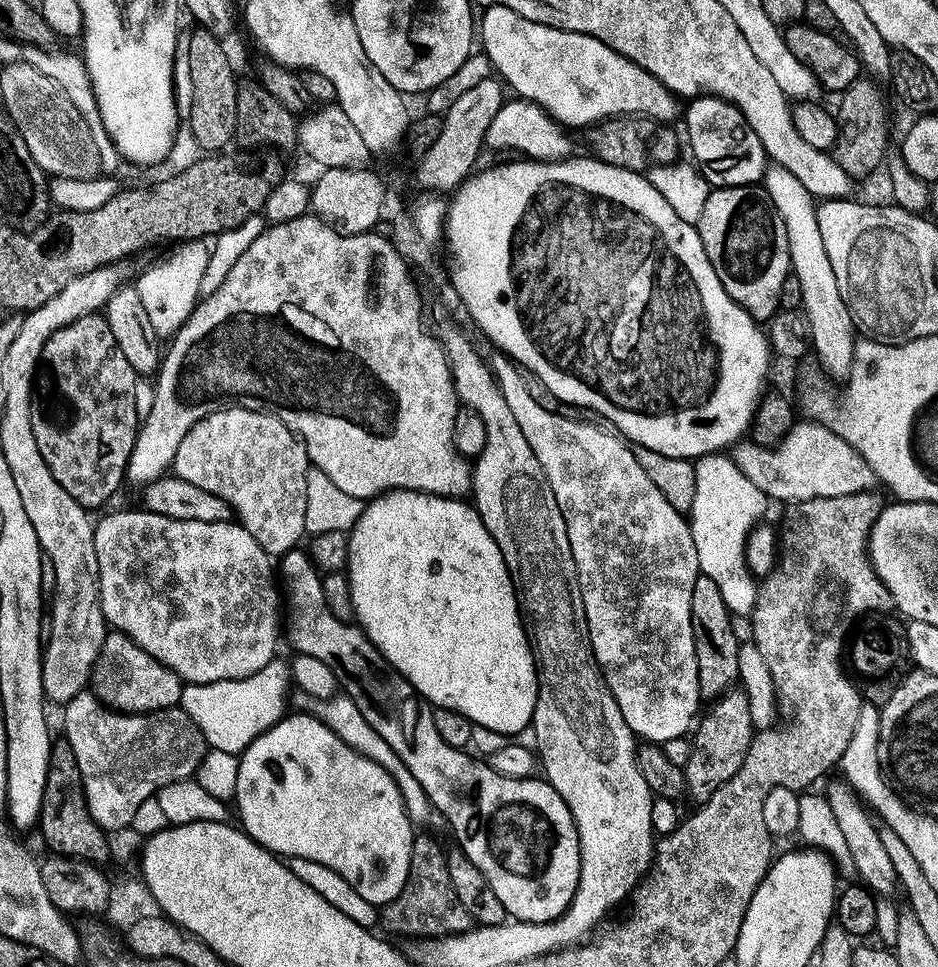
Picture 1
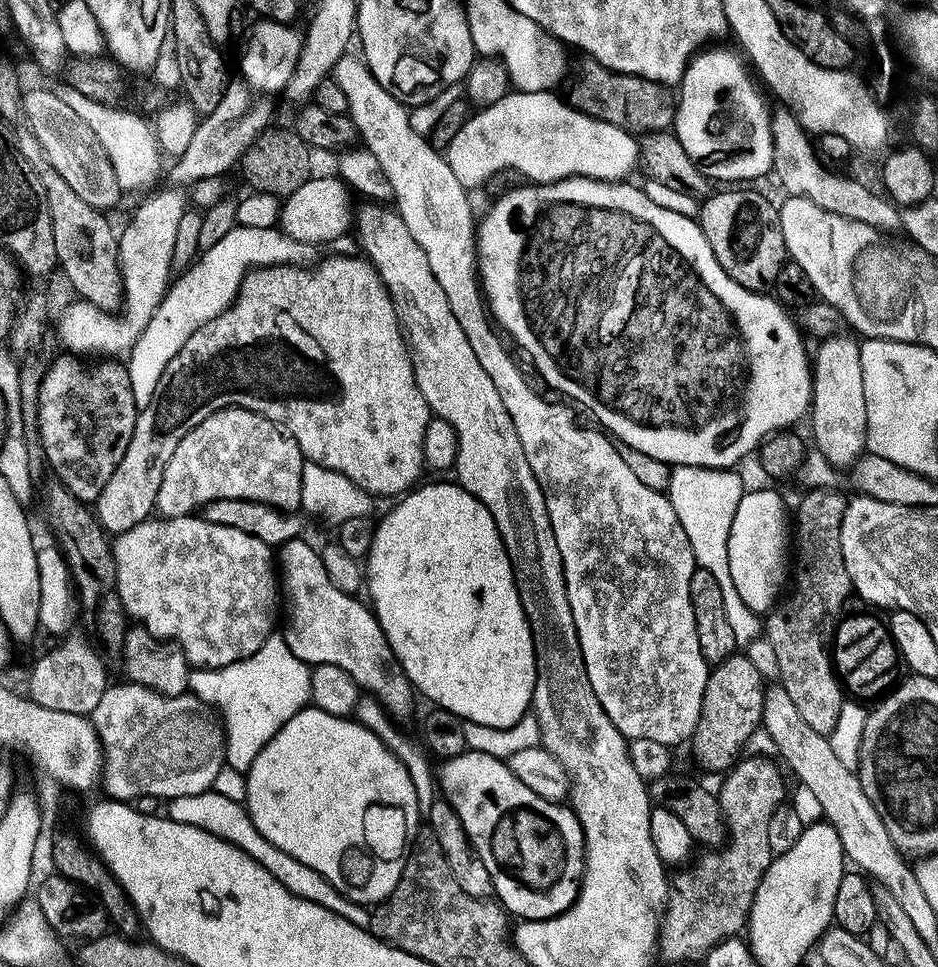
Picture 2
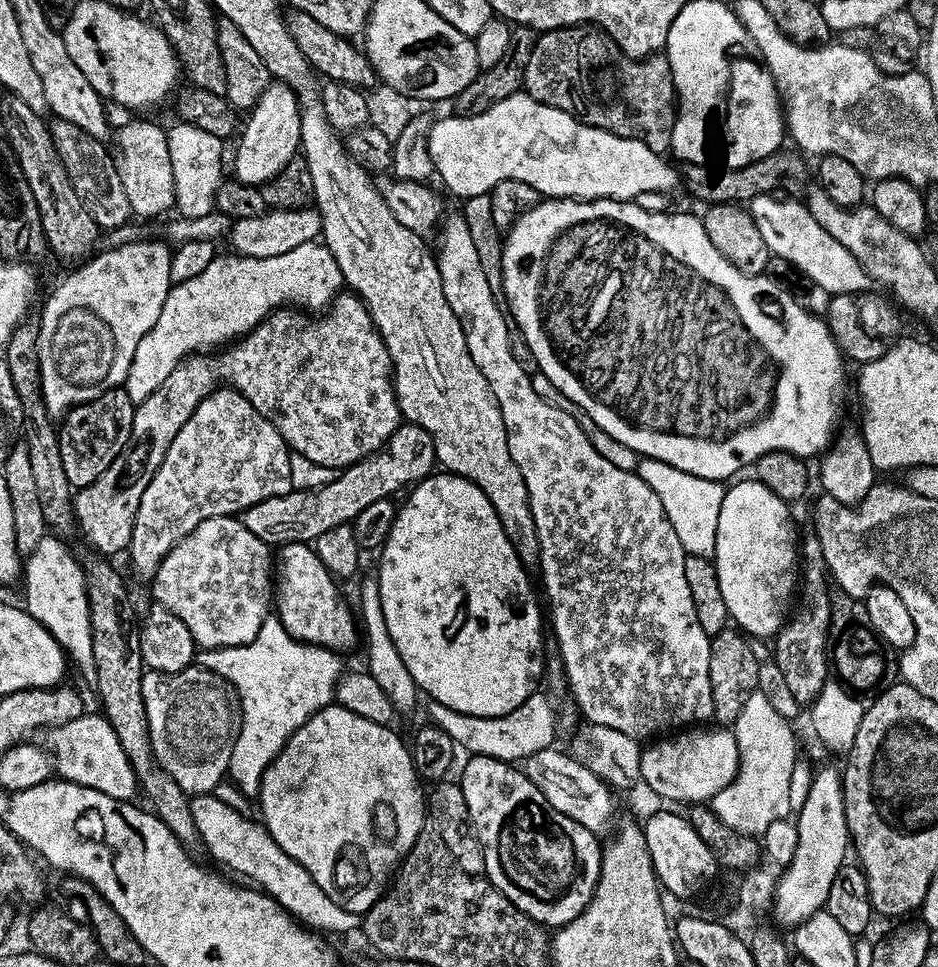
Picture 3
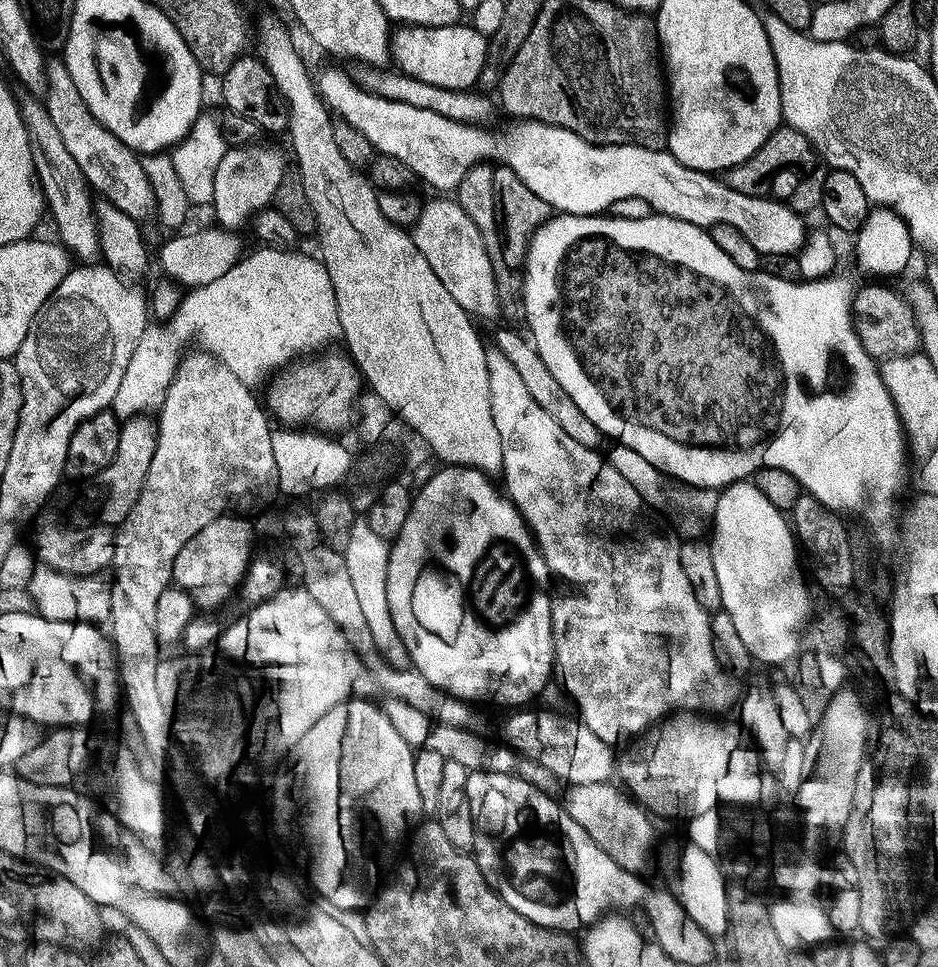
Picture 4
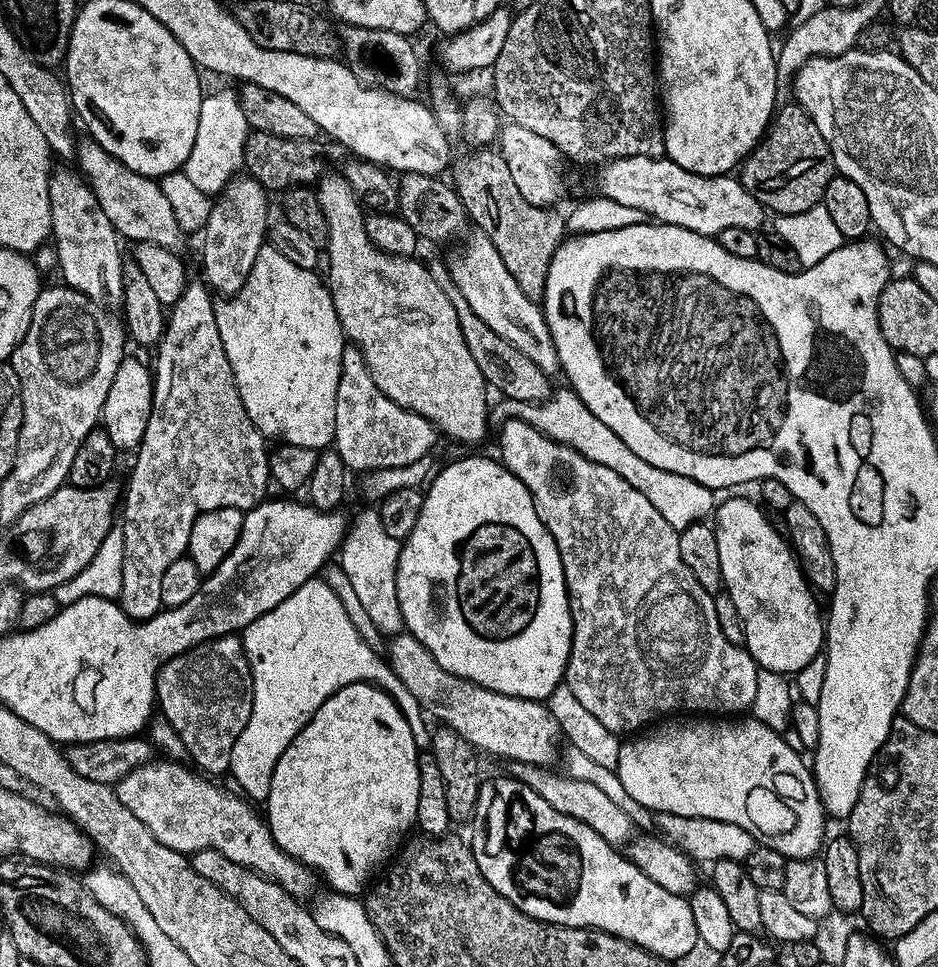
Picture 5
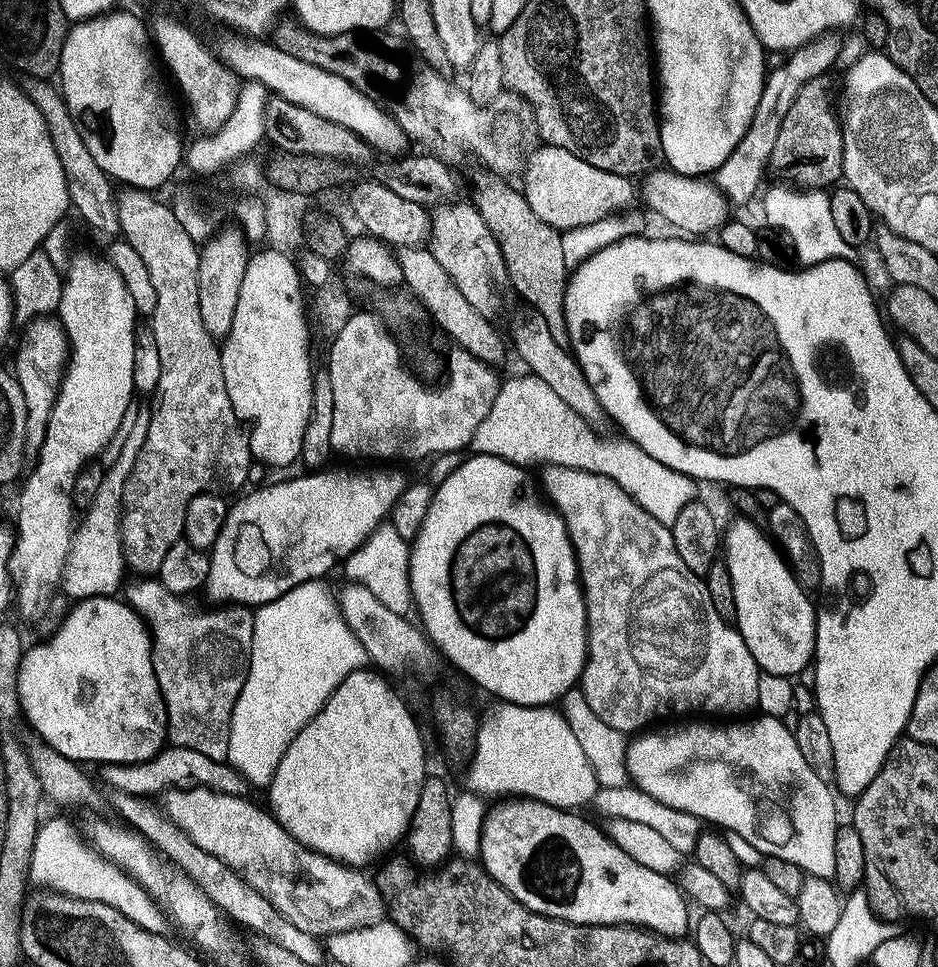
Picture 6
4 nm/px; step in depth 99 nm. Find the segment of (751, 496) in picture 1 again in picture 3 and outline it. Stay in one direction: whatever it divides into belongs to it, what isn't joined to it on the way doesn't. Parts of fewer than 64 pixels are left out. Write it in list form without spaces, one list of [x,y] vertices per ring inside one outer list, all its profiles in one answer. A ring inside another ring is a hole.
[[[647,458],[639,461],[638,474],[662,500],[666,518],[670,518],[670,526],[674,526],[674,534],[678,534],[678,542],[682,542],[685,553],[711,557],[716,550],[718,514],[722,508],[725,485],[718,480],[686,474],[661,460]]]

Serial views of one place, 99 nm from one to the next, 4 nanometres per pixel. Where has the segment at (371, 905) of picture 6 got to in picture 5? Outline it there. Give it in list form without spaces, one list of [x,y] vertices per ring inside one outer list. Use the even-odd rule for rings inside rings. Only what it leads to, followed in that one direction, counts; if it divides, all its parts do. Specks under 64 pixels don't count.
[[[153,758],[130,770],[114,785],[118,802],[122,802],[162,846],[170,846],[170,850],[191,854],[213,848],[226,854],[230,862],[238,862],[280,884],[282,890],[294,897],[311,897],[317,880],[313,869],[277,846],[265,817],[261,813],[259,816],[243,795],[227,792],[216,785],[219,783],[188,768],[172,758]]]

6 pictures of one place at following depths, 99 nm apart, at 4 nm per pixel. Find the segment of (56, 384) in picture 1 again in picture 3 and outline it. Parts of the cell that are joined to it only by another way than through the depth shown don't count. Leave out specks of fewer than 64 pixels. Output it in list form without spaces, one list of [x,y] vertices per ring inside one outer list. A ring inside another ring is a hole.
[[[123,387],[112,388],[90,402],[80,404],[69,412],[63,413],[58,424],[58,435],[62,467],[73,489],[90,486],[118,458],[118,454],[128,444],[132,433],[132,423],[136,413],[136,404]]]

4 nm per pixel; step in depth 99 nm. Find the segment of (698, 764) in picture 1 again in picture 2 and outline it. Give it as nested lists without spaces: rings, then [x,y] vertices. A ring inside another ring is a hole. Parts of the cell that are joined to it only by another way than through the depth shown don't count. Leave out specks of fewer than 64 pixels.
[[[744,654],[727,656],[707,673],[706,679],[708,681],[702,684],[702,714],[690,747],[697,762],[706,771],[712,772],[719,764],[731,765],[737,759],[736,754],[745,749],[752,732],[761,725],[766,684]]]

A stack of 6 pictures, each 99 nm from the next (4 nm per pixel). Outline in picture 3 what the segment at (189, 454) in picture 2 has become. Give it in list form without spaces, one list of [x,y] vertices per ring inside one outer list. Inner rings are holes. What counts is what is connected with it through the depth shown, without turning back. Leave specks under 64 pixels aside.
[[[223,386],[211,392],[205,400],[198,402],[190,418],[186,418],[186,426],[174,434],[174,442],[170,442],[166,458],[162,458],[162,466],[158,466],[154,478],[150,478],[150,486],[142,490],[142,498],[136,507],[132,537],[126,549],[126,556],[132,559],[133,570],[144,582],[151,581],[168,551],[206,518],[236,516],[266,498],[293,491],[290,482],[292,455],[280,431],[265,416],[258,414],[258,410],[254,410],[252,403],[243,394]]]

